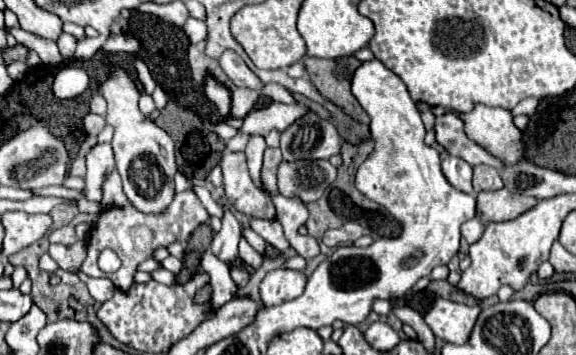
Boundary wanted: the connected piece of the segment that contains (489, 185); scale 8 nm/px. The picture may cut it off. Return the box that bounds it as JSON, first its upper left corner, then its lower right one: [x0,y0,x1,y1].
[473,166,503,192]

